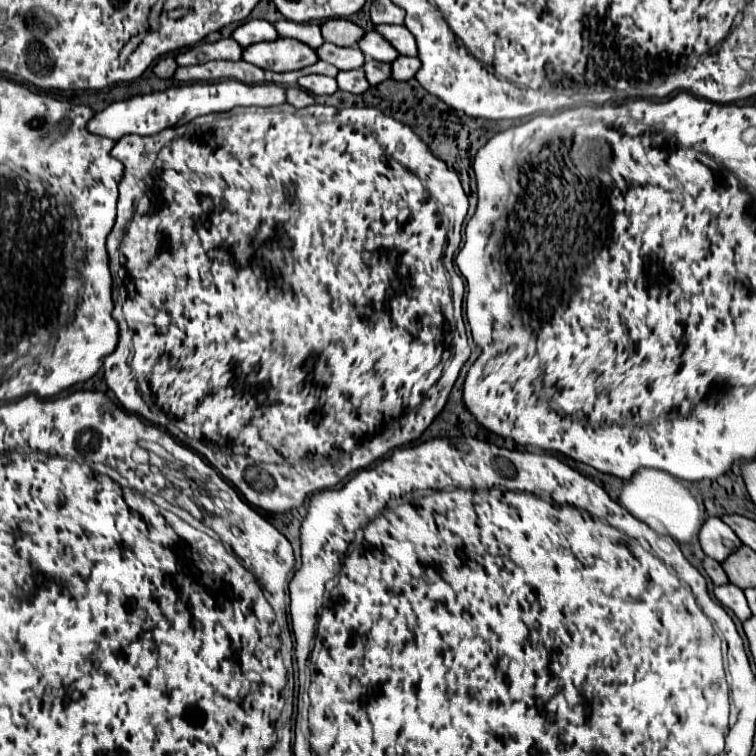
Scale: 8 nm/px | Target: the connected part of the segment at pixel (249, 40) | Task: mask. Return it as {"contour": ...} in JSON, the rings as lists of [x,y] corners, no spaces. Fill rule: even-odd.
{"contour":[[[250,20],[242,26],[238,26],[234,30],[232,38],[246,48],[256,42],[274,42],[278,38],[278,30],[274,24],[270,24],[266,20]]]}

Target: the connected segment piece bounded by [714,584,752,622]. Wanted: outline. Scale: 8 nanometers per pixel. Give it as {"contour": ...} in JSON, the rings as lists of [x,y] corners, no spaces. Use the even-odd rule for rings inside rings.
{"contour":[[[734,584],[716,586],[714,588],[714,594],[716,594],[718,602],[724,608],[730,608],[742,622],[748,620],[748,618],[752,618],[752,610],[750,610],[750,606],[746,602],[746,596],[744,596],[744,592],[738,586],[734,586]]]}

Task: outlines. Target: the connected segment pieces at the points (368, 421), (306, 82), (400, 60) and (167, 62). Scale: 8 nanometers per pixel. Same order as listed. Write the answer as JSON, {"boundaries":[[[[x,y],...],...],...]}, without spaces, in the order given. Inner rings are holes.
{"boundaries":[[[[282,104],[282,106],[274,106],[274,108],[234,108],[230,112],[218,112],[218,114],[208,114],[208,116],[202,116],[202,118],[196,118],[184,126],[174,126],[174,128],[168,128],[168,130],[162,130],[158,132],[156,136],[124,136],[120,138],[114,148],[110,150],[110,156],[118,158],[122,164],[124,164],[124,176],[122,176],[122,182],[120,182],[120,198],[118,198],[118,210],[116,215],[115,224],[109,233],[106,241],[106,248],[108,256],[110,256],[110,272],[112,272],[112,278],[114,278],[114,286],[118,286],[122,282],[122,278],[126,278],[126,282],[120,284],[120,298],[122,298],[122,312],[124,312],[124,320],[128,324],[128,332],[120,332],[120,342],[118,342],[118,348],[106,356],[106,360],[103,363],[103,376],[106,378],[106,384],[108,388],[116,394],[116,398],[120,400],[120,404],[132,412],[132,414],[138,414],[142,416],[144,420],[156,424],[156,426],[162,426],[166,428],[176,440],[180,440],[184,446],[196,450],[198,454],[202,454],[226,480],[230,480],[242,494],[244,498],[252,504],[252,506],[258,506],[266,512],[288,512],[288,510],[294,510],[294,508],[300,508],[304,504],[304,498],[308,498],[310,494],[314,492],[322,492],[322,490],[328,490],[328,488],[334,488],[338,482],[342,482],[348,474],[352,472],[358,472],[360,468],[366,468],[370,466],[374,460],[382,458],[388,454],[388,450],[392,448],[398,448],[398,446],[406,446],[408,442],[412,442],[414,438],[418,438],[426,428],[432,424],[438,414],[443,410],[446,405],[449,394],[459,376],[462,366],[469,358],[471,348],[468,344],[468,336],[464,334],[464,318],[462,318],[462,300],[464,300],[464,280],[462,276],[456,274],[454,270],[454,248],[452,244],[448,242],[448,230],[454,228],[454,234],[452,234],[452,240],[460,240],[460,236],[456,234],[456,226],[458,226],[458,232],[462,230],[462,220],[466,216],[466,210],[468,210],[468,196],[464,194],[464,188],[460,184],[460,178],[456,172],[452,172],[440,158],[436,158],[432,154],[432,150],[428,148],[428,144],[414,134],[414,130],[398,120],[394,120],[392,116],[386,116],[382,114],[378,108],[362,106],[351,108],[334,108],[334,106],[322,106],[322,104],[314,104],[314,106],[308,106],[308,108],[294,108],[290,104]],[[122,241],[122,250],[124,254],[120,256],[119,246]],[[118,258],[126,258],[126,276],[124,276],[124,268],[122,268],[122,262]],[[448,306],[450,310],[454,312],[452,316],[456,316],[456,330],[460,330],[460,338],[454,340],[452,338],[452,322],[448,320]],[[260,464],[268,464],[272,472],[268,472],[272,476],[272,482],[254,482],[252,480],[246,480],[246,474],[248,476],[266,476],[266,468],[268,466],[260,466]]],[[[318,74],[302,76],[302,78],[298,80],[298,86],[302,86],[304,90],[308,90],[310,94],[334,94],[334,92],[338,90],[336,78],[318,76]]],[[[398,56],[392,62],[392,78],[400,80],[400,82],[408,82],[414,78],[414,74],[422,68],[422,64],[418,62],[418,58],[410,58],[410,56]]],[[[168,56],[168,58],[162,58],[162,60],[154,66],[154,74],[160,76],[160,78],[172,78],[174,72],[176,72],[176,68],[178,68],[176,60],[174,60],[172,56]]]]}

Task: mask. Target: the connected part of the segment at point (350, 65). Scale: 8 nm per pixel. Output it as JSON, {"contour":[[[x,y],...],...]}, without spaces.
{"contour":[[[326,42],[326,44],[322,44],[318,48],[318,56],[320,56],[320,60],[336,66],[338,70],[362,68],[362,62],[366,62],[362,50],[358,50],[358,48],[342,48],[342,46],[334,46],[330,42]]]}

